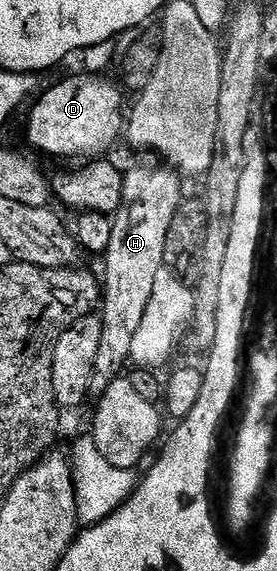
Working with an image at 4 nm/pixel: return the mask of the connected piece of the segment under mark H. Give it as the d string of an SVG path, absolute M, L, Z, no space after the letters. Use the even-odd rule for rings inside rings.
M166 164L158 165L135 166L131 171L128 169L123 176L123 203L119 205L113 218L113 236L109 240L105 255L107 279L104 277L101 282L101 344L97 344L97 360L93 360L93 372L87 389L88 395L95 400L103 395L105 388L109 388L115 378L128 369L133 352L133 339L137 337L137 328L145 316L149 296L153 296L153 283L157 280L157 272L164 269L165 236L169 236L169 224L173 224L173 216L177 216L177 208L185 198L183 186L179 183L180 175Z

